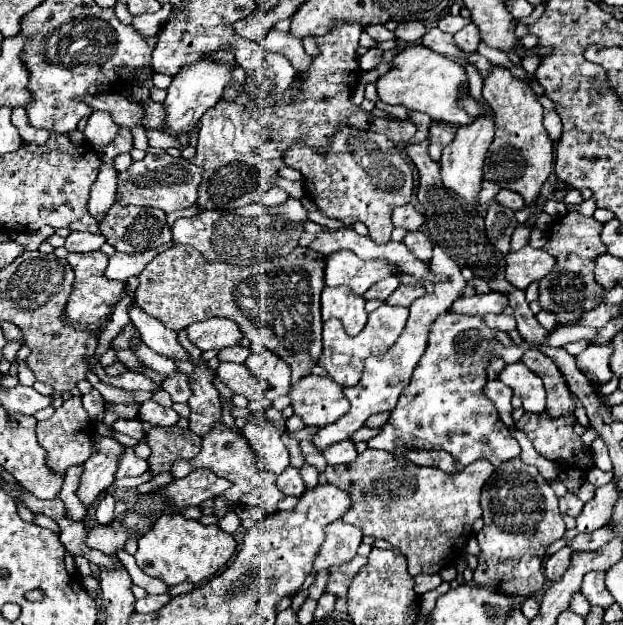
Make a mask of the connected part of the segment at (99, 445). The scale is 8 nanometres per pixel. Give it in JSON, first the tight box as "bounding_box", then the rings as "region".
{"bounding_box":[77,434,123,508],"region":[[[98,434],[93,437],[93,445],[99,452],[85,462],[77,488],[77,498],[85,508],[91,508],[99,494],[103,494],[113,484],[117,460],[123,452],[123,446],[117,440]]]}

